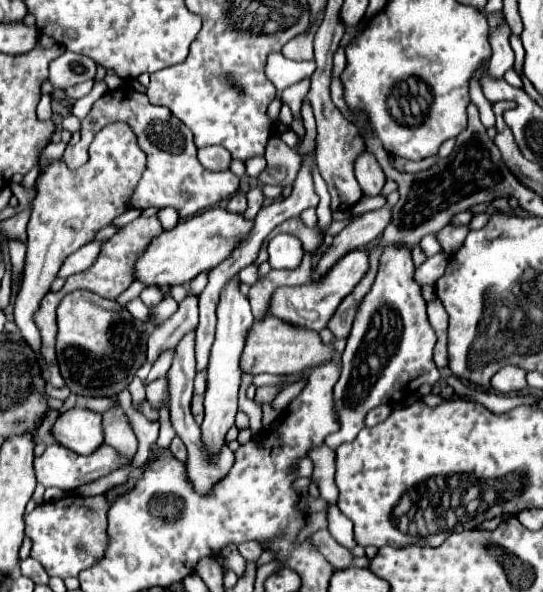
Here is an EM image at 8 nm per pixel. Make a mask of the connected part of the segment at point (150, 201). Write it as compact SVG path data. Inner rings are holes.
M126 86L120 90L108 90L98 102L94 102L90 114L82 120L82 138L72 148L66 148L64 156L70 168L78 168L88 160L88 144L92 142L94 134L112 124L112 122L126 122L132 126L134 134L138 136L140 148L148 154L146 172L132 196L134 208L150 208L150 206L172 206L178 210L182 218L194 216L216 206L220 200L230 198L238 190L240 178L230 170L212 172L204 168L196 158L196 144L192 142L192 132L164 106L154 106L148 102L146 94L136 92L134 88Z

